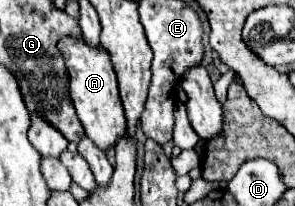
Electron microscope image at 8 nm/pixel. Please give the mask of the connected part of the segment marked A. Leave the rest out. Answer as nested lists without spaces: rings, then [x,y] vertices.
[[[61,38],[59,50],[67,64],[69,82],[71,82],[69,86],[71,100],[85,128],[85,136],[91,138],[103,152],[115,148],[117,140],[127,136],[127,120],[125,120],[123,104],[119,100],[115,72],[113,66],[109,64],[109,54],[103,48],[89,48],[85,40],[73,40],[73,38]]]

